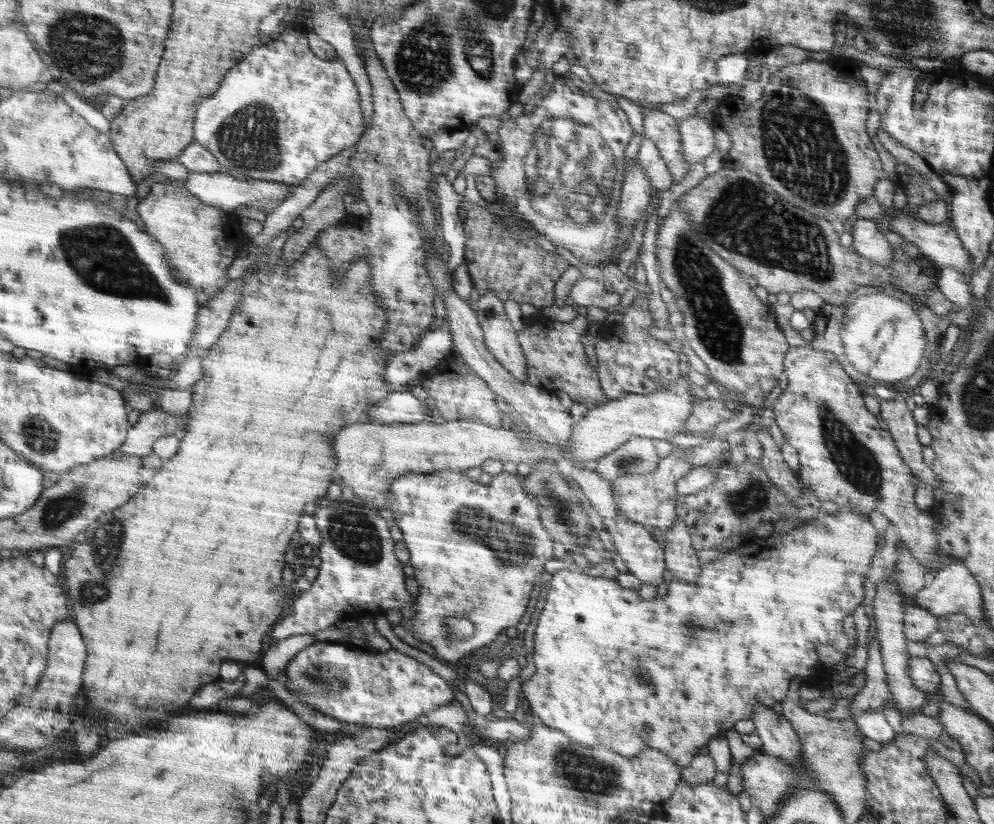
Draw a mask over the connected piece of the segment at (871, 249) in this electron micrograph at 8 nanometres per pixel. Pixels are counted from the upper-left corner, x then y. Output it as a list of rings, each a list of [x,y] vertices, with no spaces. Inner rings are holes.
[[[856,218],[852,220],[852,223],[853,244],[851,247],[853,250],[882,266],[892,266],[893,250],[885,238],[882,225],[876,220],[863,218]]]

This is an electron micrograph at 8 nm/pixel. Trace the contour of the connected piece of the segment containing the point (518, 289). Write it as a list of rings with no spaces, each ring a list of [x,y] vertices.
[[[479,205],[470,208],[462,227],[466,237],[466,268],[480,295],[494,291],[503,302],[515,300],[520,305],[526,303],[540,309],[554,303],[554,285],[569,267],[566,259],[546,252],[520,227],[508,231],[508,225],[504,225],[498,215]]]

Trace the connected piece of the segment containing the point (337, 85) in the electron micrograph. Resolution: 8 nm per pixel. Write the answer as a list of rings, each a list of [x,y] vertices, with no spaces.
[[[294,30],[282,31],[276,40],[268,42],[268,44],[260,46],[260,50],[254,50],[252,54],[248,54],[248,58],[244,58],[244,62],[240,62],[240,66],[236,66],[236,70],[232,70],[232,74],[228,74],[224,86],[212,98],[208,97],[200,104],[195,121],[196,141],[216,155],[225,169],[224,172],[230,172],[232,176],[236,176],[238,179],[242,174],[249,179],[284,183],[290,186],[304,183],[312,173],[323,166],[325,162],[330,161],[332,157],[338,156],[343,150],[356,146],[367,129],[368,121],[363,115],[359,87],[347,70],[346,63],[342,62],[338,56],[330,60],[316,57],[316,54],[308,46],[307,37]]]

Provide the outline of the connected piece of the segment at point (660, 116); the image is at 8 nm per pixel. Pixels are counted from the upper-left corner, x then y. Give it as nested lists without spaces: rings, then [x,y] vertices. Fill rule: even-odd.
[[[642,110],[642,118],[644,119],[644,138],[654,142],[674,178],[674,184],[679,183],[689,167],[683,162],[682,140],[676,120],[658,110]]]

